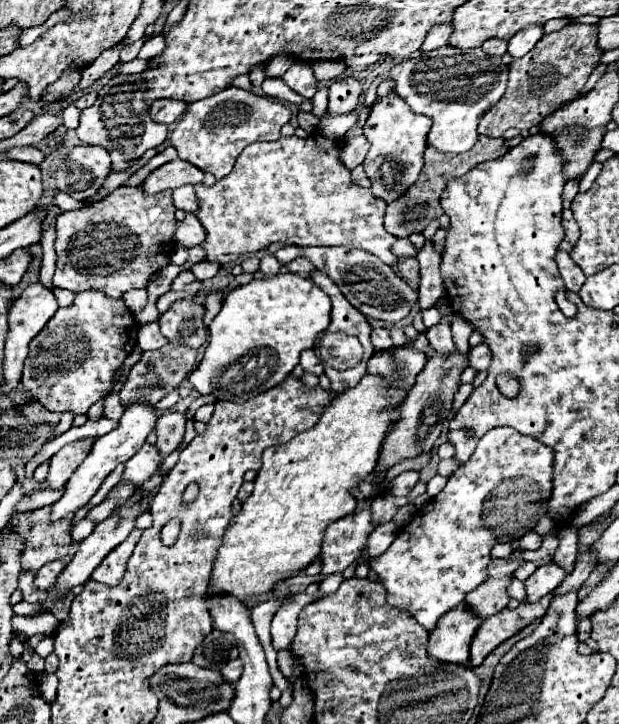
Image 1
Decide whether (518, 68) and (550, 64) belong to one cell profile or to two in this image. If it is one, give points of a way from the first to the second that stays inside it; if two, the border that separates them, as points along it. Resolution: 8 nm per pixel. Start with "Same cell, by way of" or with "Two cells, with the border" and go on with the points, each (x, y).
Same cell, by way of (534, 66)

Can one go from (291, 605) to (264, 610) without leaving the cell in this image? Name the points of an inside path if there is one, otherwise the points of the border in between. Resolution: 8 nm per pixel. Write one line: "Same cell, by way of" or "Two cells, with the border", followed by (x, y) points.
Two cells, with the border (278, 652), (273, 647), (270, 632), (270, 624), (273, 620), (273, 617), (275, 616), (275, 613), (277, 612), (278, 606), (280, 606), (279, 601)

